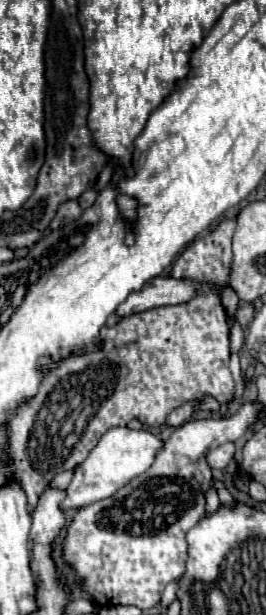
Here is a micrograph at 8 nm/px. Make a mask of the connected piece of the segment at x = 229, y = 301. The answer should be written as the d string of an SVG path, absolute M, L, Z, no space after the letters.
M227 286L227 288L221 290L221 296L223 296L223 306L229 310L229 316L233 316L235 310L237 310L237 302L239 302L235 290L231 286Z

